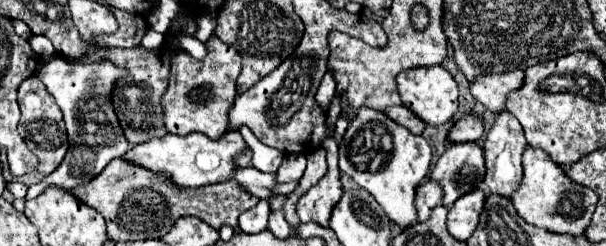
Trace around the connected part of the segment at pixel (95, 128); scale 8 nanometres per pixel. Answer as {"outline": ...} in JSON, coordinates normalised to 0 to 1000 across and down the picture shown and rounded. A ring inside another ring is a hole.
{"outline":[[[89,220],[76,244],[69,244],[66,276],[59,285],[59,309],[73,333],[76,366],[89,390],[92,423],[99,431],[112,528],[112,626],[106,634],[102,667],[73,724],[73,740],[63,740],[46,764],[43,813],[59,805],[66,780],[76,764],[96,756],[119,772],[129,748],[149,740],[158,707],[172,691],[172,675],[208,626],[211,610],[211,569],[205,561],[205,537],[198,520],[195,472],[185,431],[185,358],[198,317],[208,317],[208,285],[195,285],[195,268],[185,268],[178,236],[172,252],[145,252],[145,260],[122,260],[112,252],[109,236]]]}

